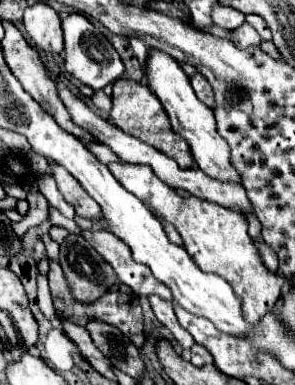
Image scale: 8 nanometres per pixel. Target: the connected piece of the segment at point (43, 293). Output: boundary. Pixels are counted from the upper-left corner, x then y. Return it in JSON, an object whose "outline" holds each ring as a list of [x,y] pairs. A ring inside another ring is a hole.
{"outline":[[[39,277],[37,283],[39,283],[39,307],[41,307],[43,315],[51,321],[51,325],[53,325],[55,329],[61,331],[61,323],[57,323],[57,319],[53,319],[53,303],[51,303],[51,295],[49,295],[47,279],[45,279],[45,277]]]}

